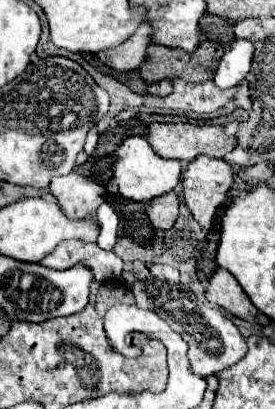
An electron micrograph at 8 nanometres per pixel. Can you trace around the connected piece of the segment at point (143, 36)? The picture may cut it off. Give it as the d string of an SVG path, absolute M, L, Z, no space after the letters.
M141 23L139 29L115 49L99 51L97 59L115 71L133 71L145 59L145 49L151 45L151 25Z

